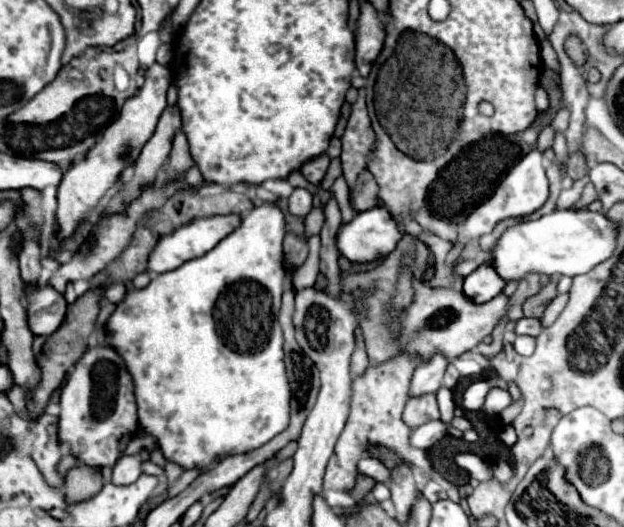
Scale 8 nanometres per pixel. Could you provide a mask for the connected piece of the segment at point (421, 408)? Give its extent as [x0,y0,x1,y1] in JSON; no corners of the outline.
[402,396,440,430]

